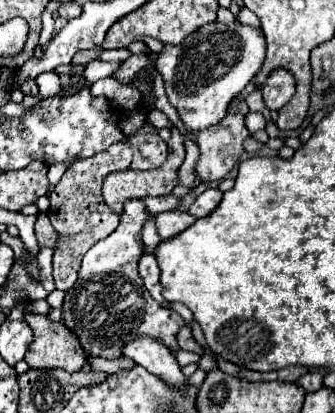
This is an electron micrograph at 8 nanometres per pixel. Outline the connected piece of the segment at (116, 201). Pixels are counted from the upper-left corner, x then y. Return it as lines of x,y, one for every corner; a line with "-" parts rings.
170,128
170,146
168,158
160,168
148,172
124,170
112,172
104,178
102,196
104,202
112,208
112,212
122,214
124,202
130,198
148,198
148,196
168,196
176,186
176,170
180,168
180,130

